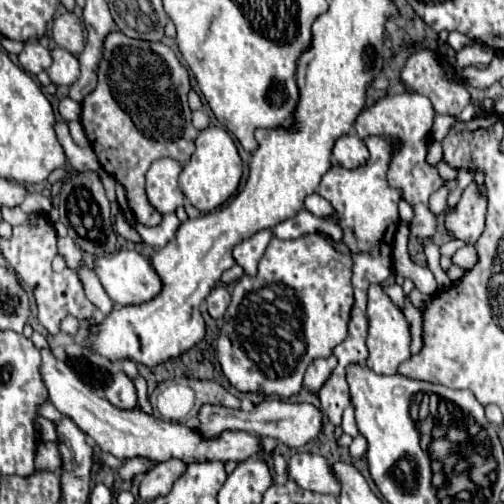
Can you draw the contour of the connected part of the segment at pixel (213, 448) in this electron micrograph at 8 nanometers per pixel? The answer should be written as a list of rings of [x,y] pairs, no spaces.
[[[42,349],[42,357],[44,357],[42,359],[44,385],[48,389],[50,401],[56,405],[56,409],[60,409],[60,413],[64,413],[68,419],[72,419],[102,451],[108,451],[120,459],[148,457],[148,461],[158,463],[158,461],[176,457],[186,463],[210,461],[210,459],[240,463],[240,461],[250,459],[254,453],[262,453],[260,435],[252,435],[252,433],[244,433],[244,431],[226,431],[218,439],[206,441],[192,427],[162,421],[154,415],[144,413],[140,407],[116,409],[116,405],[112,405],[108,399],[98,397],[84,381],[80,381],[78,375],[72,373],[72,369],[66,363],[54,359],[54,355],[50,351]]]

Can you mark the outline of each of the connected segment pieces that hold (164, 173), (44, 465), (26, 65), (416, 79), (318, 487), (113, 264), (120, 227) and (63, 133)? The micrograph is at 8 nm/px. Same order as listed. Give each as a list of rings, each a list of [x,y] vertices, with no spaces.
[[[158,159],[146,173],[146,195],[148,203],[156,213],[174,213],[184,203],[184,193],[178,185],[180,163],[174,159]]]
[[[40,443],[38,445],[38,455],[36,455],[36,469],[44,471],[56,471],[62,461],[58,461],[58,447],[56,443]]]
[[[26,43],[18,59],[20,59],[20,67],[32,75],[38,75],[40,71],[46,71],[52,65],[50,51],[40,43]]]
[[[420,49],[406,61],[402,81],[412,91],[426,95],[434,103],[436,113],[458,115],[470,103],[470,93],[462,83],[446,77],[442,57],[428,49]]]
[[[296,453],[288,459],[288,477],[302,489],[338,495],[340,485],[332,473],[328,461],[312,453]]]
[[[120,249],[116,255],[96,259],[94,271],[108,297],[118,305],[142,305],[144,301],[152,301],[152,297],[156,297],[162,289],[160,275],[152,269],[150,261],[134,249]]]
[[[118,215],[118,221],[116,221],[116,231],[118,231],[122,237],[126,237],[126,239],[132,239],[132,241],[140,241],[140,235],[136,233],[136,229],[134,229],[132,225],[128,225],[128,223],[124,223],[120,215]]]
[[[62,119],[56,121],[54,129],[56,129],[56,137],[58,137],[58,141],[60,141],[60,145],[62,145],[64,153],[66,153],[68,163],[70,163],[76,171],[84,173],[84,171],[98,171],[98,169],[100,169],[100,163],[98,163],[92,147],[84,147],[84,149],[78,147],[78,145],[72,141],[72,137],[70,137],[70,133],[68,133],[68,125],[66,125]]]

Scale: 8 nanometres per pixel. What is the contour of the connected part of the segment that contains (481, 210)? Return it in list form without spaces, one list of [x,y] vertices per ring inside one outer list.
[[[470,183],[462,191],[460,201],[454,207],[446,209],[444,225],[446,225],[448,233],[454,239],[460,239],[468,245],[476,243],[476,239],[484,231],[486,207],[488,207],[488,195],[486,195],[484,185]]]

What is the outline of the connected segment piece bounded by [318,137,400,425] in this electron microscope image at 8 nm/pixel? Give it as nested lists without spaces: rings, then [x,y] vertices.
[[[368,137],[366,139],[370,159],[366,165],[360,165],[358,169],[344,169],[342,165],[332,165],[332,169],[322,177],[318,193],[330,201],[334,207],[334,213],[328,217],[332,223],[340,225],[344,231],[342,243],[352,253],[352,287],[354,287],[354,305],[350,311],[350,323],[348,323],[348,337],[334,347],[334,355],[338,359],[336,369],[328,377],[328,381],[320,387],[318,397],[322,401],[322,411],[326,417],[340,425],[342,411],[350,405],[350,391],[346,383],[346,367],[348,365],[364,365],[368,359],[368,347],[366,347],[366,335],[368,335],[368,313],[366,313],[366,295],[368,287],[372,283],[382,283],[394,273],[392,265],[392,241],[394,233],[398,229],[398,201],[400,191],[388,187],[386,183],[386,169],[392,155],[392,141],[390,137]]]

